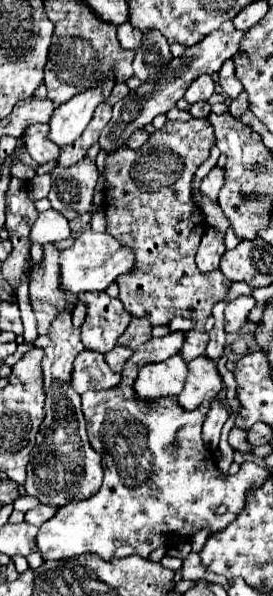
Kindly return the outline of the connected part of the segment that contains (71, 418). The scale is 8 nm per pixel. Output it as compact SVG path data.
M61 284L61 290L65 292L65 308L59 312L59 316L53 320L51 328L49 328L49 334L45 336L39 336L33 344L37 348L43 348L45 350L45 356L43 356L43 376L45 376L45 394L47 394L47 400L45 400L45 420L41 424L41 430L37 434L37 442L31 450L31 460L27 464L27 480L23 484L25 492L29 496L35 496L41 504L49 504L53 508L59 508L61 504L67 504L71 500L87 500L91 494L95 494L101 486L101 478L103 478L103 468L101 468L101 454L97 454L89 440L87 440L87 434L85 434L85 418L83 418L83 412L81 412L81 396L69 386L69 378L71 378L71 372L73 372L73 360L77 358L77 354L83 348L81 344L81 332L77 328L73 328L71 324L71 312L77 304L77 298L67 292Z

